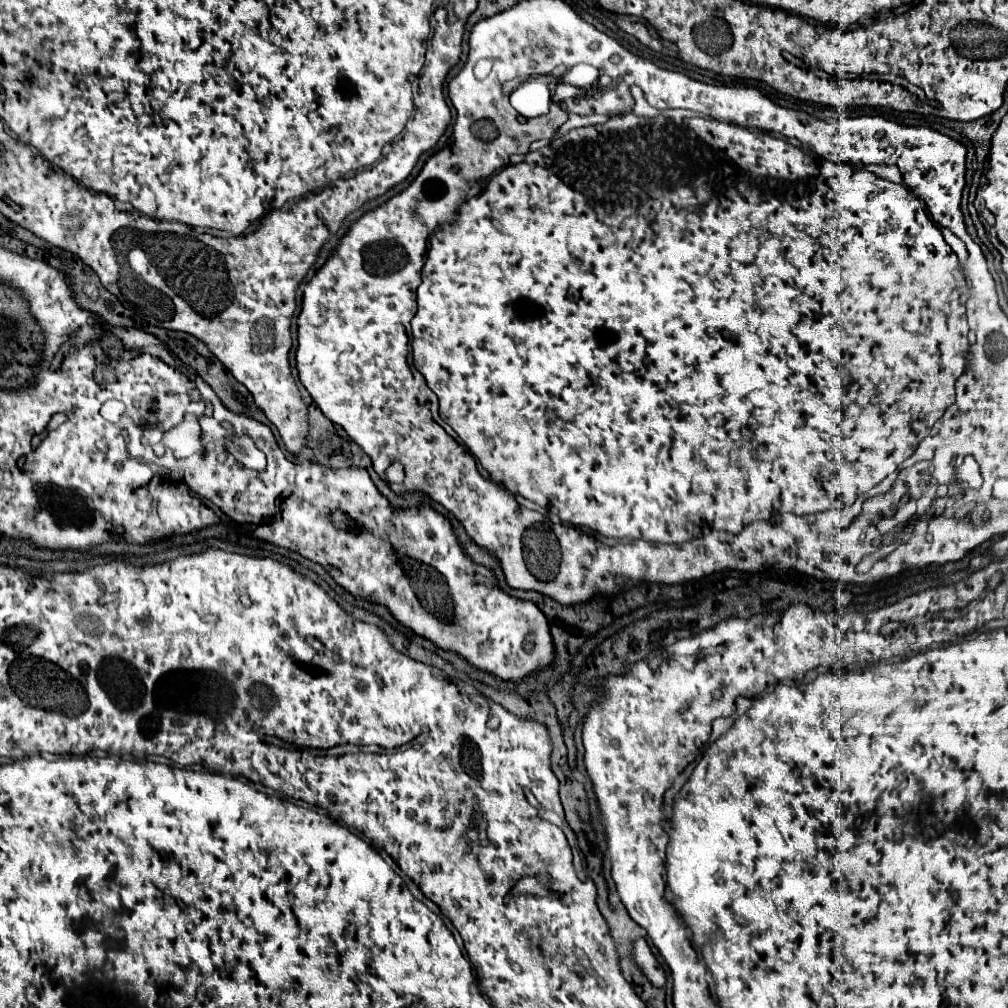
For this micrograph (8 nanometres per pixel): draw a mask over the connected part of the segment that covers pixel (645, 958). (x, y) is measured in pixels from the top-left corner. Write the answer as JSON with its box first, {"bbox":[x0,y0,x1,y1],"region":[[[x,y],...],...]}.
{"bbox":[633,938,666,988],"region":[[[638,938],[633,942],[633,948],[634,954],[636,954],[636,956],[633,956],[634,960],[643,974],[648,980],[651,980],[653,986],[663,988],[666,984],[665,973],[653,955],[647,941],[644,938]]]}

